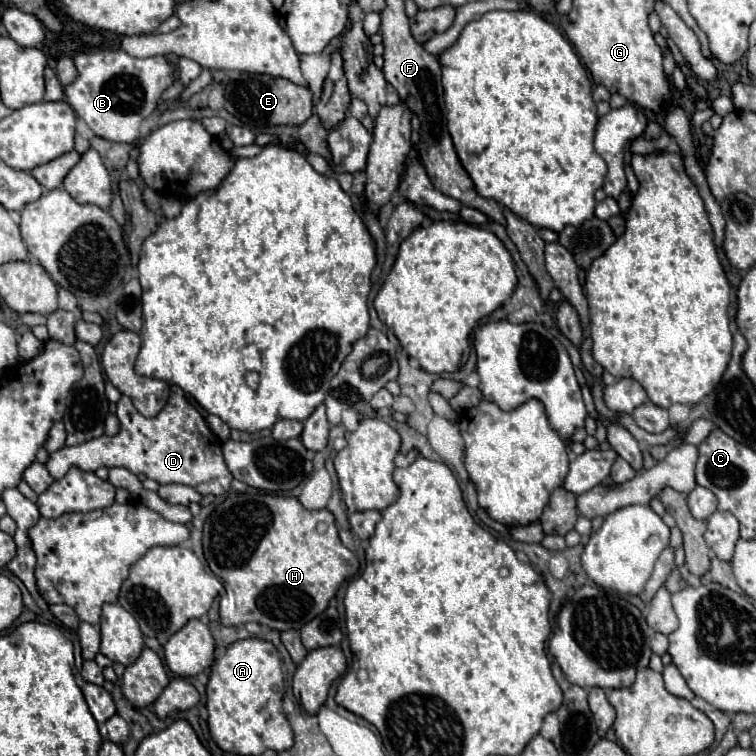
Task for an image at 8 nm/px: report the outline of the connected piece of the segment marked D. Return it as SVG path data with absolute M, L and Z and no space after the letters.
M171 386L167 406L153 418L141 416L127 396L117 402L117 418L121 430L117 436L101 436L79 446L65 446L51 454L45 466L53 478L59 480L77 466L83 472L95 472L97 468L127 468L133 474L145 474L159 484L187 484L201 496L225 494L233 480L221 452L219 438L209 430L199 410L187 402L185 392L179 386Z

